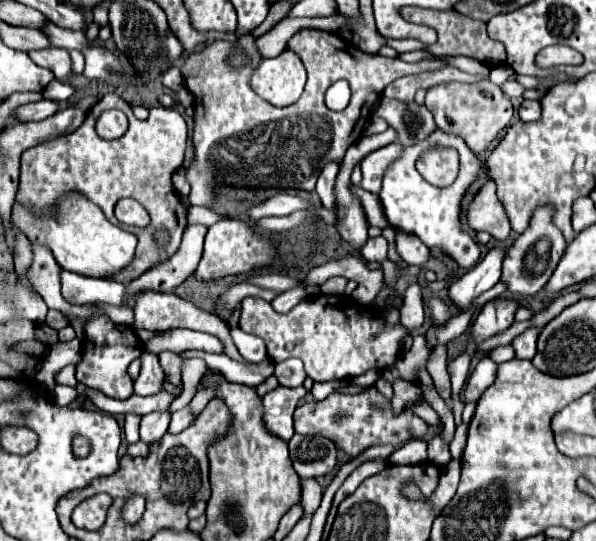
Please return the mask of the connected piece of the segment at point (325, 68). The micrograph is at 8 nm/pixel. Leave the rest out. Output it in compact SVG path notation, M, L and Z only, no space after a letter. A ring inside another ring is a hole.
M300 29L298 33L292 35L292 39L286 43L286 49L294 51L306 71L308 71L308 83L302 93L302 97L290 105L290 107L278 108L260 98L250 86L250 78L262 60L262 56L255 46L256 38L250 34L240 37L238 43L228 41L215 41L200 53L192 53L186 57L182 65L182 77L186 89L194 95L194 159L190 169L186 171L186 177L192 185L192 191L188 195L190 205L200 205L200 207L212 207L214 203L214 191L218 187L246 187L246 189L302 189L302 191L314 191L316 187L316 175L322 171L322 167L328 161L342 163L346 149L358 141L364 133L366 121L370 119L370 107L374 105L376 99L380 99L384 87L392 83L398 77L406 75L416 75L422 71L434 71L442 67L444 63L440 61L418 61L418 63L406 63L402 59L390 59L390 57L380 57L380 55L370 55L360 51L356 45L350 41L330 33L330 31L320 31L320 29ZM240 48L248 57L250 63L241 69L232 69L226 65L228 55L234 49ZM338 79L344 79L350 83L352 99L344 111L330 111L324 103L326 89L336 83Z

